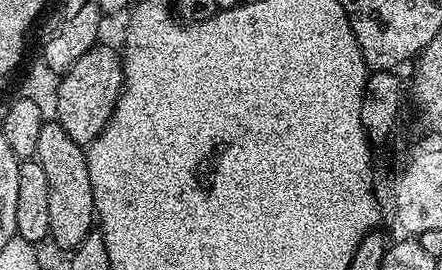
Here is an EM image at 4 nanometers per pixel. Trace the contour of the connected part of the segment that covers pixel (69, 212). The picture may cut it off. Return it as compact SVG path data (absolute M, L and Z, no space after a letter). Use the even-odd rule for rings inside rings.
M47 121L41 129L41 137L37 137L35 159L41 169L45 169L45 178L49 184L50 242L55 242L64 253L70 253L81 245L81 241L85 241L97 223L86 150L73 141L59 123Z

